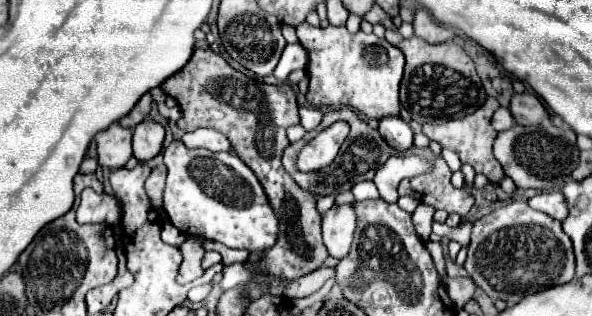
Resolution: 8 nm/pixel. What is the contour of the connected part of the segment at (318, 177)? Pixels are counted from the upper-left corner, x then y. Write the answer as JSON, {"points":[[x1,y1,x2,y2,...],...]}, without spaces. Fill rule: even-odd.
{"points":[[349,108,327,112,327,114,323,116,323,122,317,126,317,130,307,132,307,134,303,136,303,140,299,140,299,142,295,142,295,144,289,144,289,146,285,148,285,154,283,154,283,166,285,166,285,170,289,172,289,176,299,184,299,188,311,192,311,194,317,196,317,198,319,198,319,196,327,196,327,194,329,194,329,196,335,196,335,194,339,194,339,192,343,192,343,190,351,190,357,182,371,180,371,178,375,176,375,172,381,168,381,164,385,164,389,156,397,154,397,152,379,136,377,130,373,130,367,122,363,122,363,120,361,120,353,110,349,110],[337,120,345,120,345,122,351,126,351,132,349,132,349,136,347,136,347,142,341,146,341,152,337,154,337,158,335,158,329,166,323,166,323,168,319,168,319,170,315,170,315,172,301,172,301,170,295,166,297,154,303,150,305,144,309,144,309,142,317,136,317,130,321,132,325,126,331,126,331,124,337,122]]}

